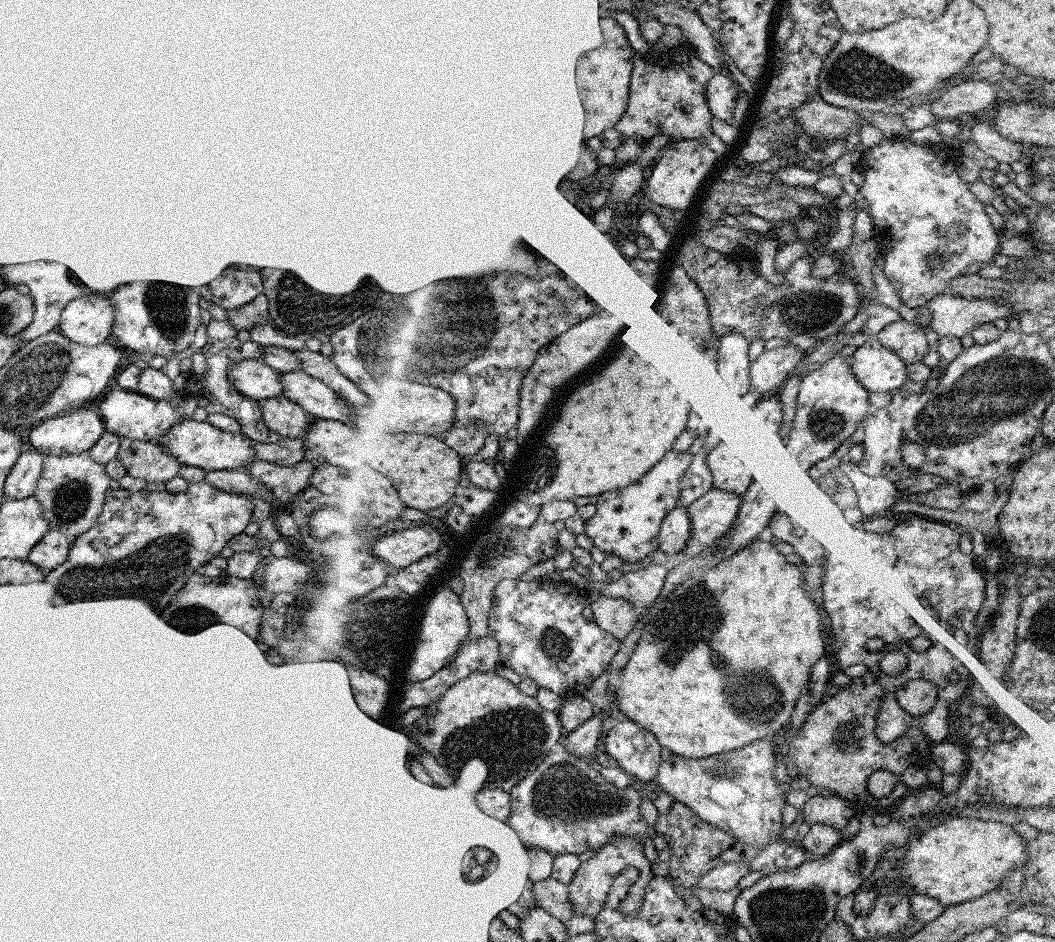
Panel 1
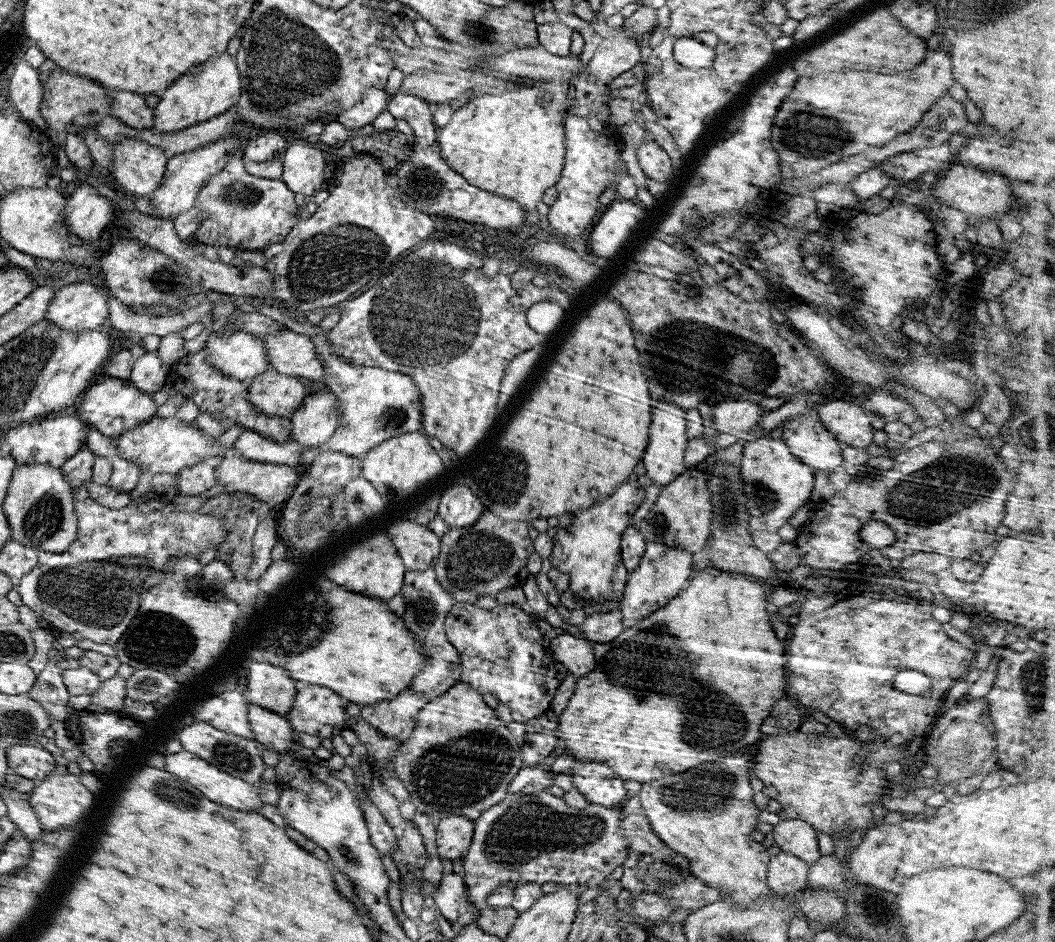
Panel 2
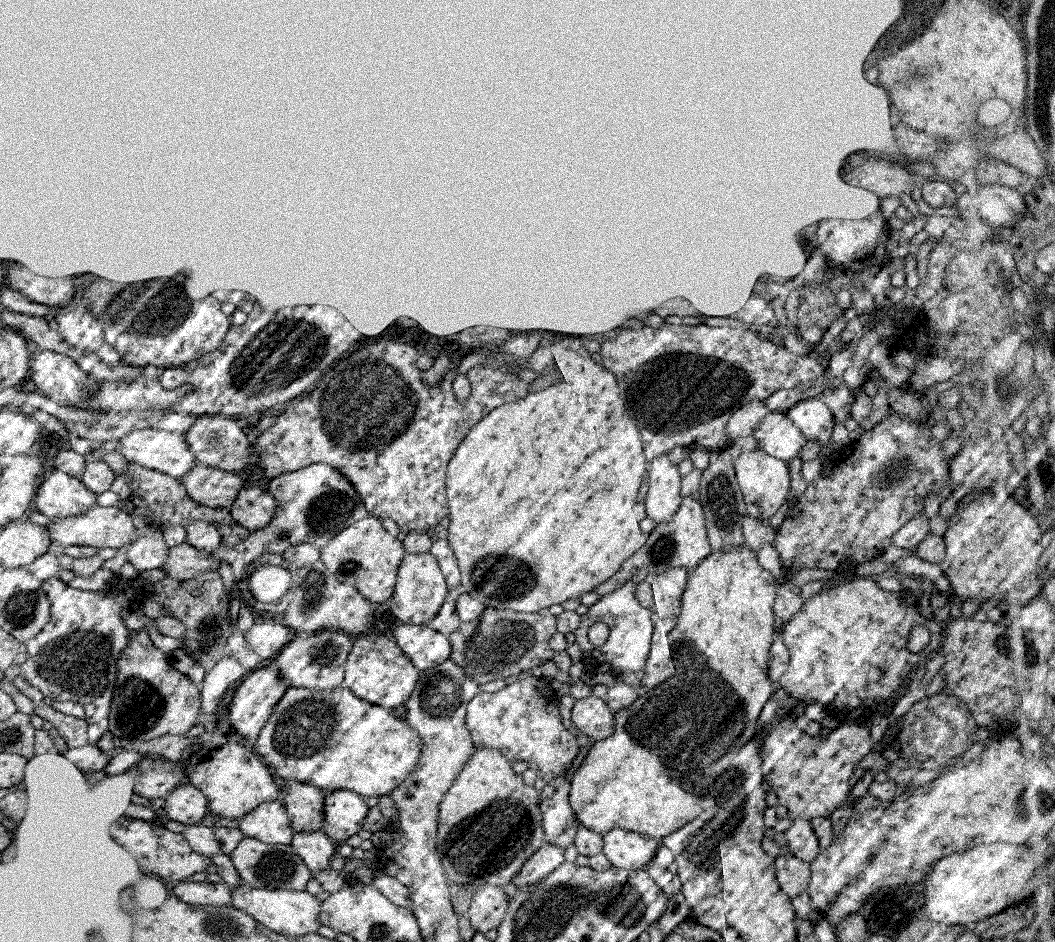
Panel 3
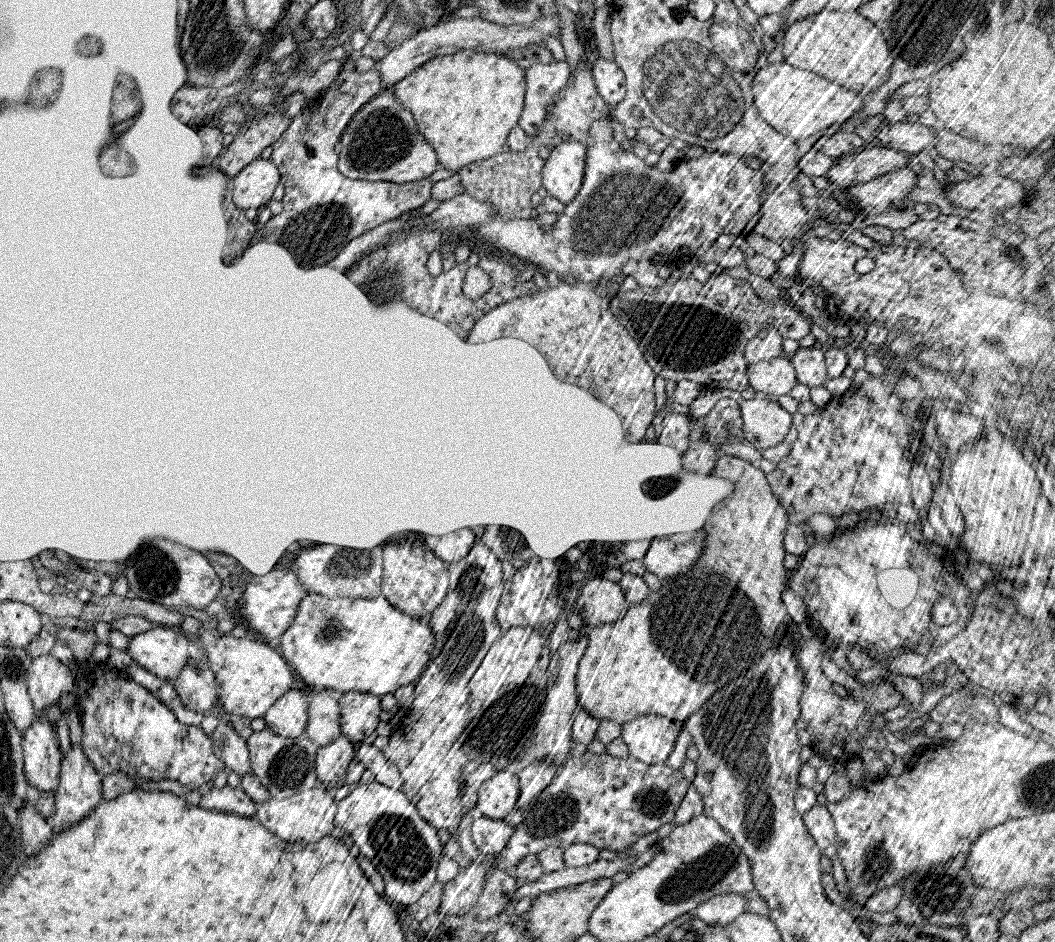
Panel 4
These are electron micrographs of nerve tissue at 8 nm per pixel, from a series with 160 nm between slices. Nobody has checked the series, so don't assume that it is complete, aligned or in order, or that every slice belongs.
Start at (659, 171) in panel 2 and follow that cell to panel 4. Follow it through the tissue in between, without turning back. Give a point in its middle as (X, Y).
(611, 83)

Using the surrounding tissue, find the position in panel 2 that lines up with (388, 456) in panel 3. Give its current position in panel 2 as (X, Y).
(442, 365)

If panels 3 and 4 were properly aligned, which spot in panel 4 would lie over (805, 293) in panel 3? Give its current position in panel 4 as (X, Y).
(812, 254)

